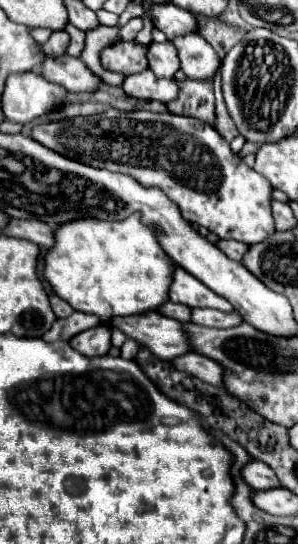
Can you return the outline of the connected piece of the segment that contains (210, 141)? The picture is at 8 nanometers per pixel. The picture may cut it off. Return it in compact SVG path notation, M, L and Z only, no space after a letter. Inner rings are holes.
M107 108L105 112L89 116L89 118L77 116L77 118L67 118L59 122L39 124L33 128L31 138L65 158L77 160L81 164L89 164L93 168L105 168L111 172L127 174L139 180L139 184L143 184L145 188L163 190L167 198L179 206L181 216L187 222L209 228L209 232L219 238L233 238L245 244L255 244L275 232L275 224L271 216L269 180L265 180L261 174L251 170L237 154L231 152L229 142L225 142L211 124L205 124L201 120L177 116L171 112L167 114L155 114L155 112L145 112L145 110L121 112L115 108ZM161 142L169 142L167 156L163 158L161 158Z

